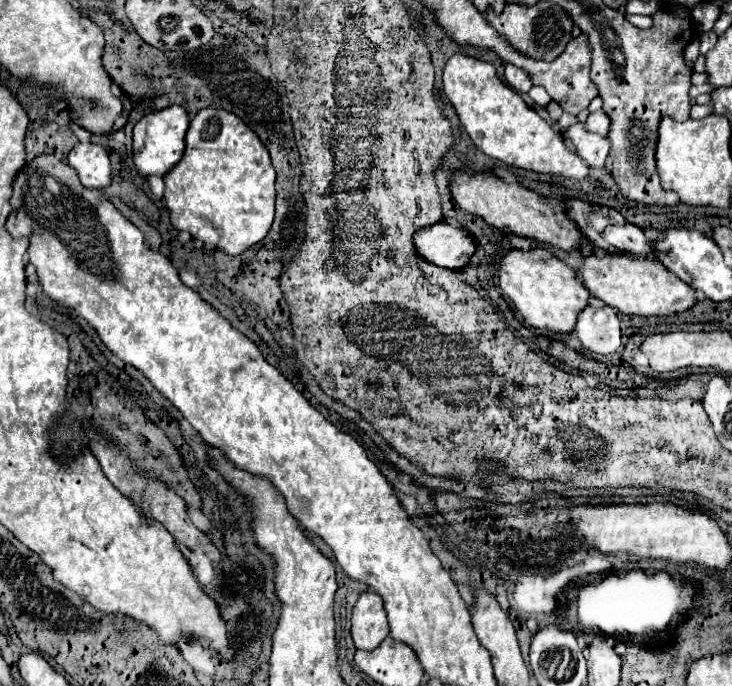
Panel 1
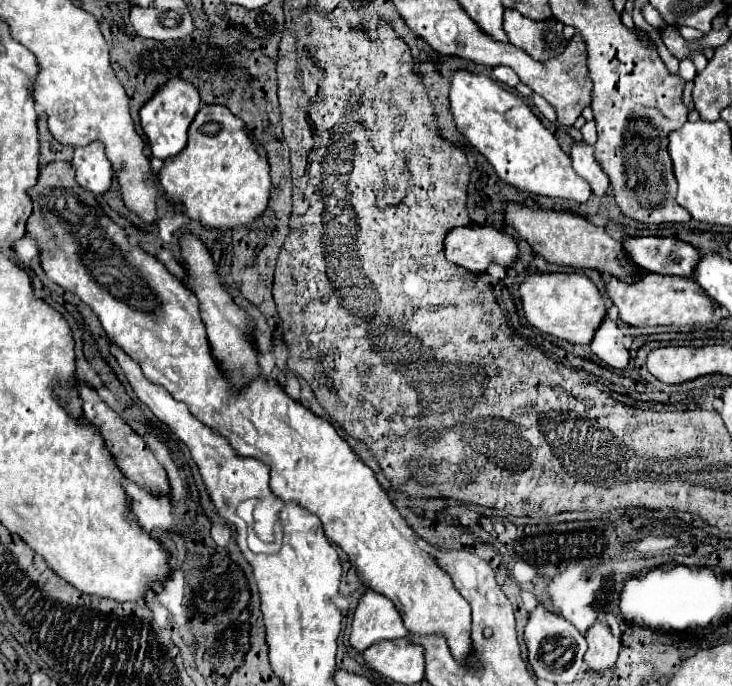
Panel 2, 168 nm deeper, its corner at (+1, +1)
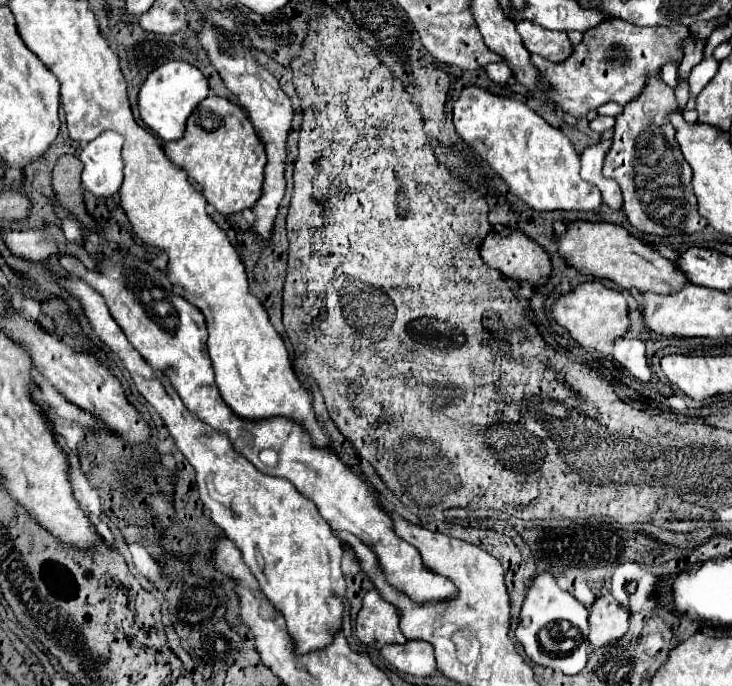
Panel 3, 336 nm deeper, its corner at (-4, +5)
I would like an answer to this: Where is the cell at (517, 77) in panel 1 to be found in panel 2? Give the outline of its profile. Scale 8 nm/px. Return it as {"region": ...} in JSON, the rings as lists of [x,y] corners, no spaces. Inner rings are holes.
{"region":[[[495,66],[493,68],[493,76],[501,82],[501,84],[507,84],[507,86],[511,86],[511,88],[515,88],[521,80],[519,80],[519,76],[511,70],[511,68],[507,68],[507,66]]]}

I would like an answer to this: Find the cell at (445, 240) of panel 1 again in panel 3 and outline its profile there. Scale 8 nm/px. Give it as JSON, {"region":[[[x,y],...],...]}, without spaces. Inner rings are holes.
{"region":[[[514,230],[510,236],[500,236],[498,232],[490,232],[486,236],[486,240],[482,242],[484,246],[480,246],[480,254],[482,254],[482,260],[500,270],[504,276],[512,278],[512,280],[518,280],[518,282],[530,282],[532,286],[544,286],[552,274],[552,262],[550,262],[550,256],[548,252],[534,240],[530,240],[526,234]]]}

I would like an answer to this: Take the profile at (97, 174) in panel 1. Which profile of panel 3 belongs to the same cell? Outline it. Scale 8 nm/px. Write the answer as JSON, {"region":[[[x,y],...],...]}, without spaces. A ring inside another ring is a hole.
{"region":[[[102,132],[94,138],[80,154],[84,164],[82,186],[98,198],[114,196],[124,180],[122,168],[124,162],[120,158],[122,138],[116,132]]]}

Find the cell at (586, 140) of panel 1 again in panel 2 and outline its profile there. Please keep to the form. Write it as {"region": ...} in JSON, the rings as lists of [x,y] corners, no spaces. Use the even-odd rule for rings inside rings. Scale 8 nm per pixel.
{"region":[[[575,142],[571,146],[571,152],[569,152],[571,160],[573,160],[573,168],[575,172],[585,178],[589,184],[591,184],[591,190],[595,194],[605,194],[607,188],[609,188],[609,178],[607,174],[603,172],[603,168],[599,166],[597,158],[595,158],[595,150],[593,146],[589,146],[587,142]]]}

